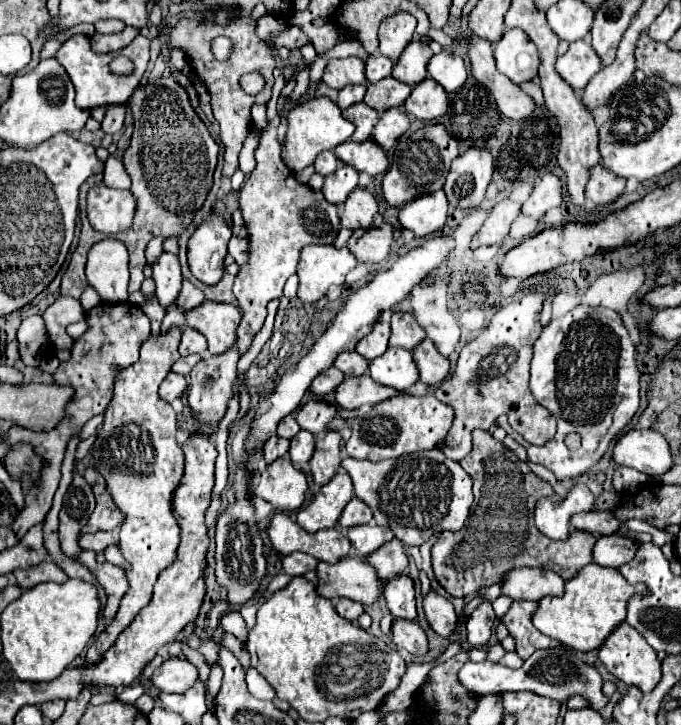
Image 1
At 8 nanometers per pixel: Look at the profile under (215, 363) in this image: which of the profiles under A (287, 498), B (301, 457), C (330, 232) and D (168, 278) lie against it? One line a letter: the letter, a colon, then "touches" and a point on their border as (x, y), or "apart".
A: apart
B: apart
C: touches (237, 351)
D: apart

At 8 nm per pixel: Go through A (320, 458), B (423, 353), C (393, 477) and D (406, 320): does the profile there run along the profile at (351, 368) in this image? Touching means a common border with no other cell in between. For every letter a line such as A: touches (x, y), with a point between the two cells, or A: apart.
A: apart
B: apart
C: apart
D: apart

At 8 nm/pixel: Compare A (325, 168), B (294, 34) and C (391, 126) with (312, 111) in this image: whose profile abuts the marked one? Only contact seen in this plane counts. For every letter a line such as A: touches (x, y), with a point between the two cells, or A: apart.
A: touches (320, 152)
B: apart
C: apart

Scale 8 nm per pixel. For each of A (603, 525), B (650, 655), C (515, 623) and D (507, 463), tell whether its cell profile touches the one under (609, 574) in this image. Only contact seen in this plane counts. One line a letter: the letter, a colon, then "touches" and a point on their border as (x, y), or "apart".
A: apart
B: touches (611, 634)
C: touches (541, 631)
D: touches (579, 571)

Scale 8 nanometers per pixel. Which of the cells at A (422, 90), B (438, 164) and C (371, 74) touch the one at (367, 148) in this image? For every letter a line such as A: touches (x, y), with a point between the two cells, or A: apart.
A: apart
B: touches (389, 164)
C: apart

